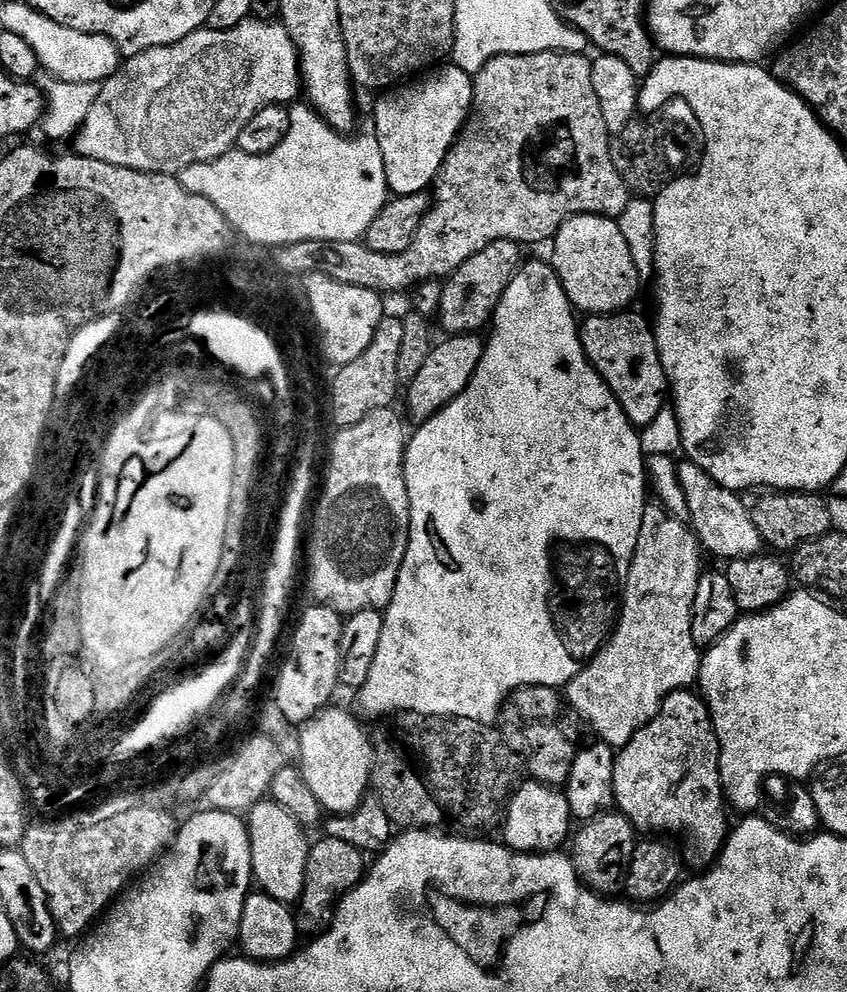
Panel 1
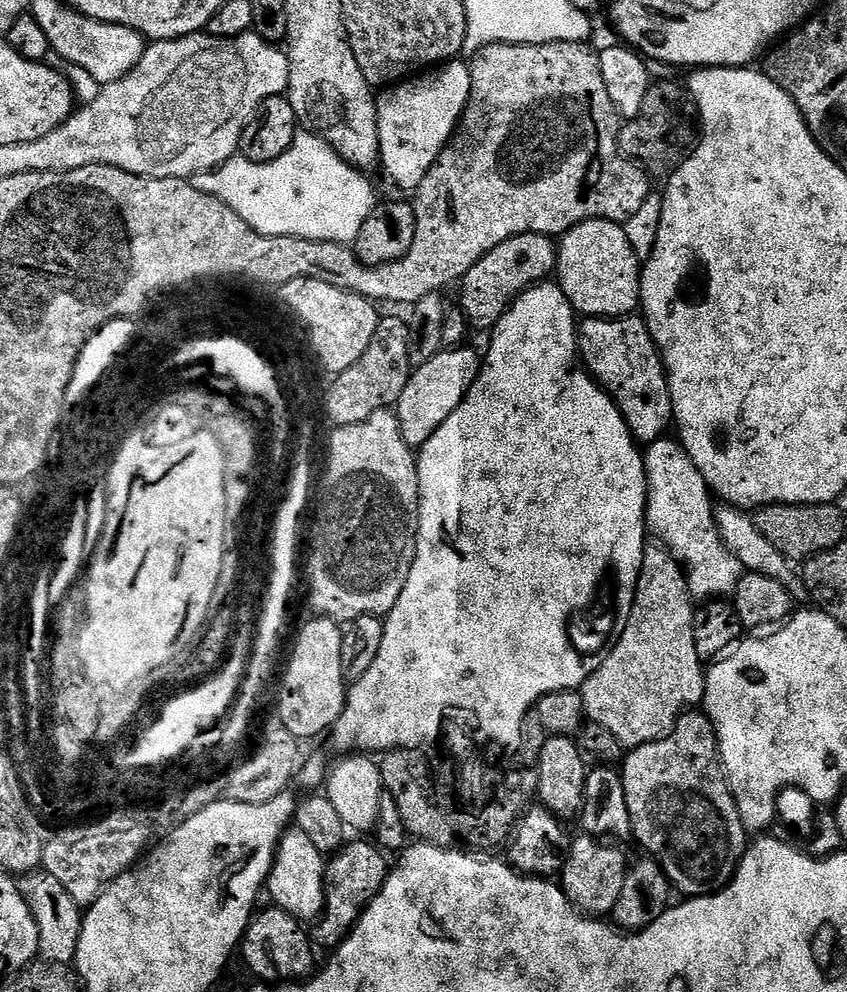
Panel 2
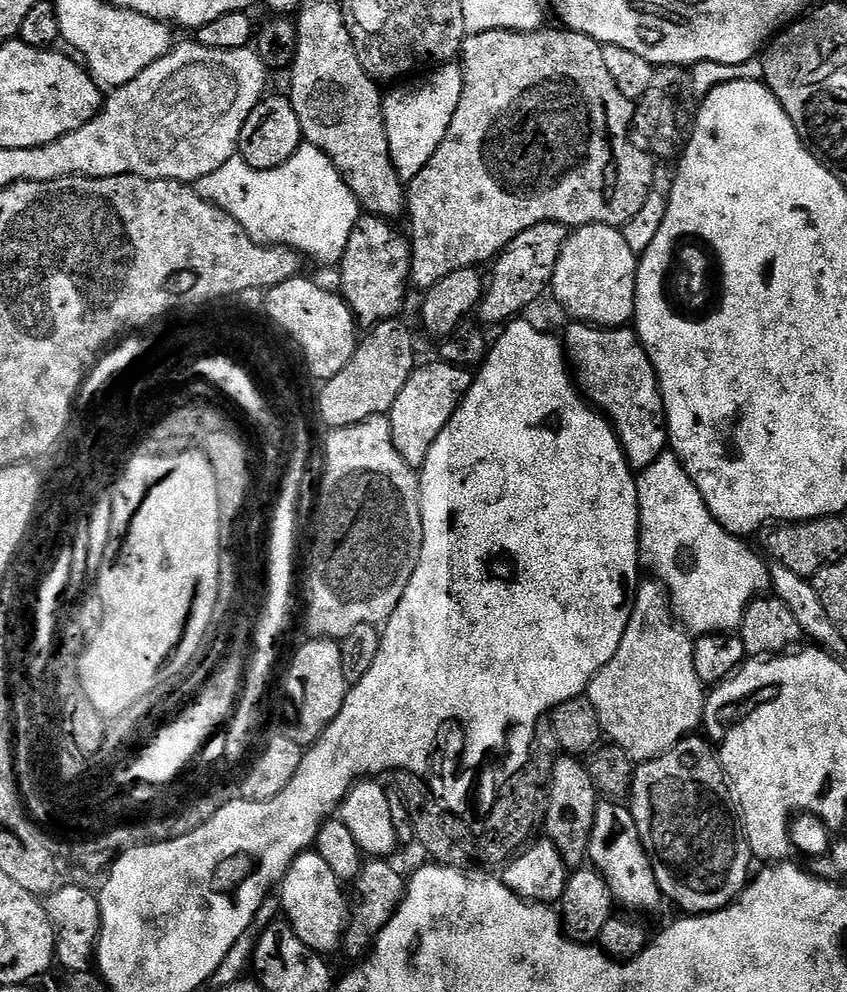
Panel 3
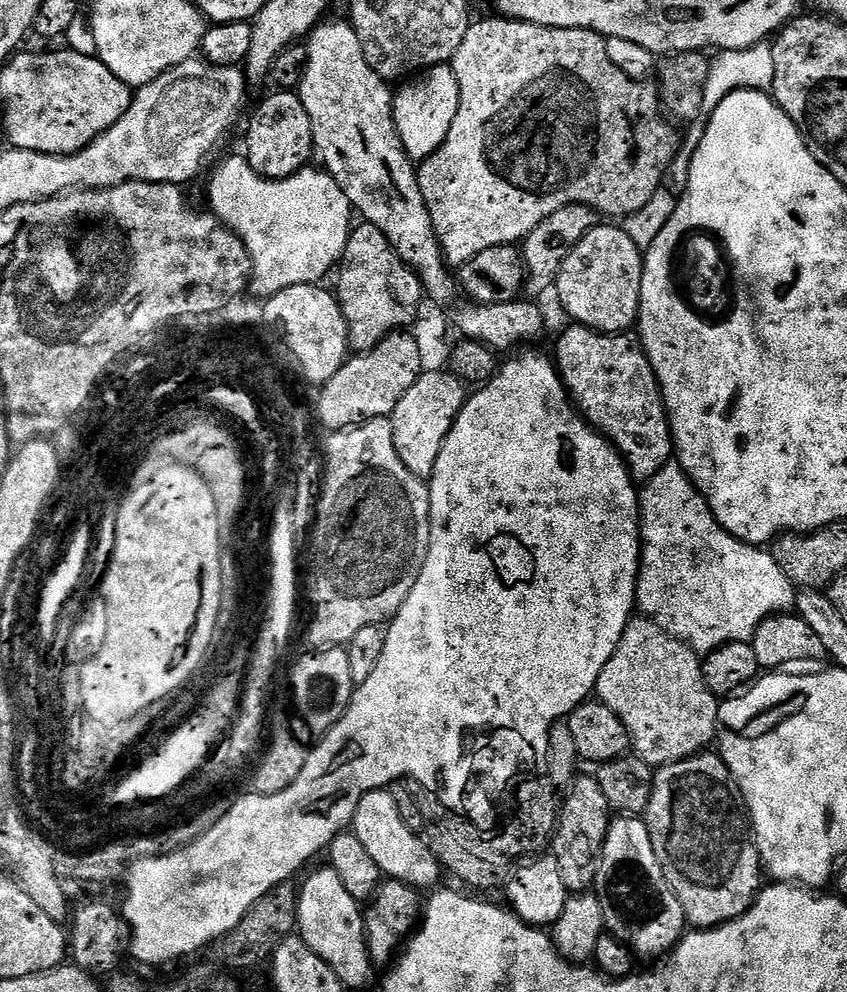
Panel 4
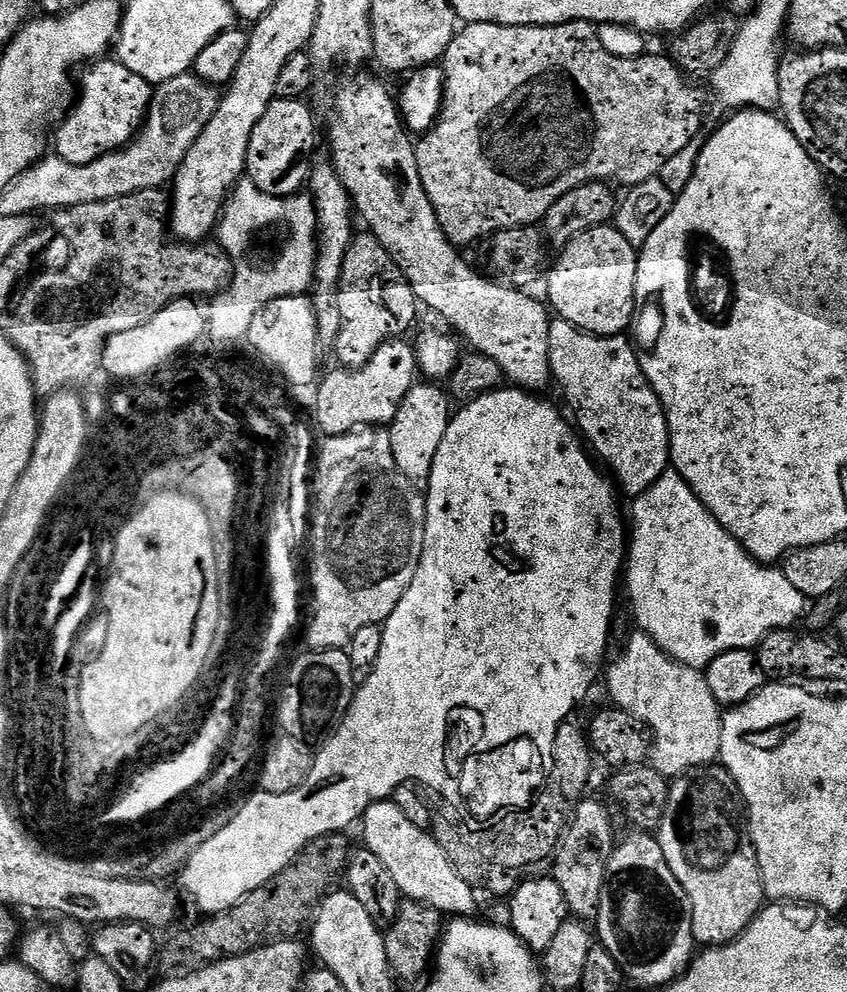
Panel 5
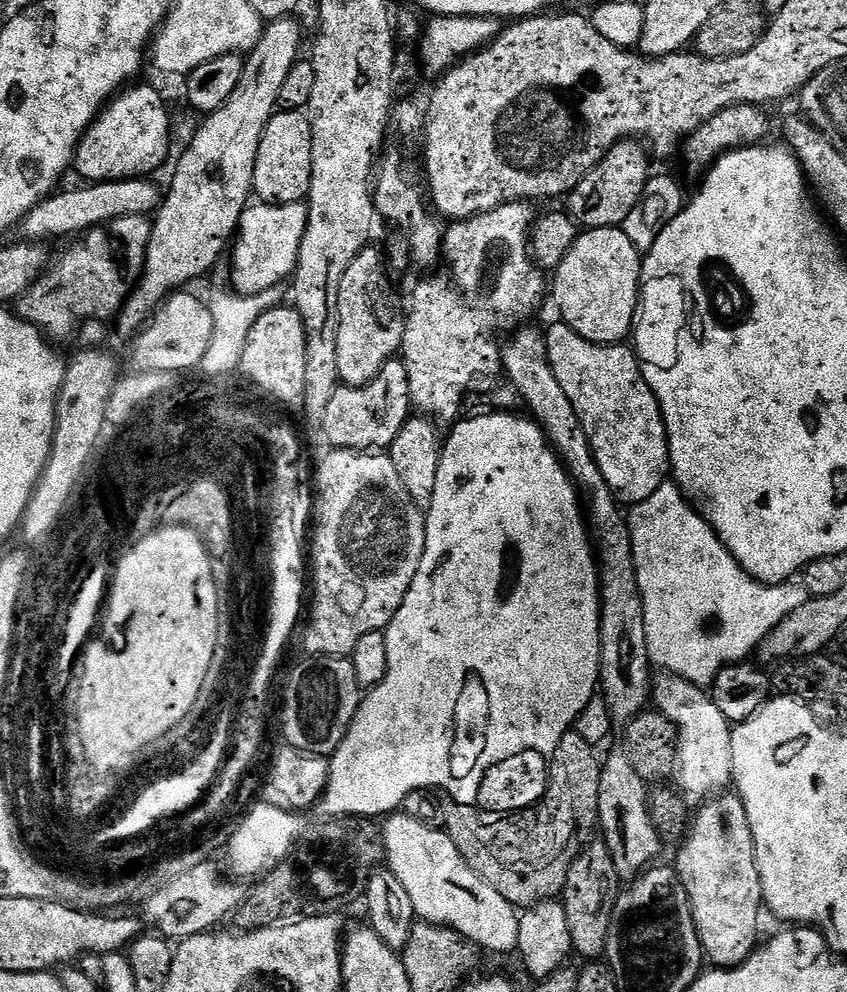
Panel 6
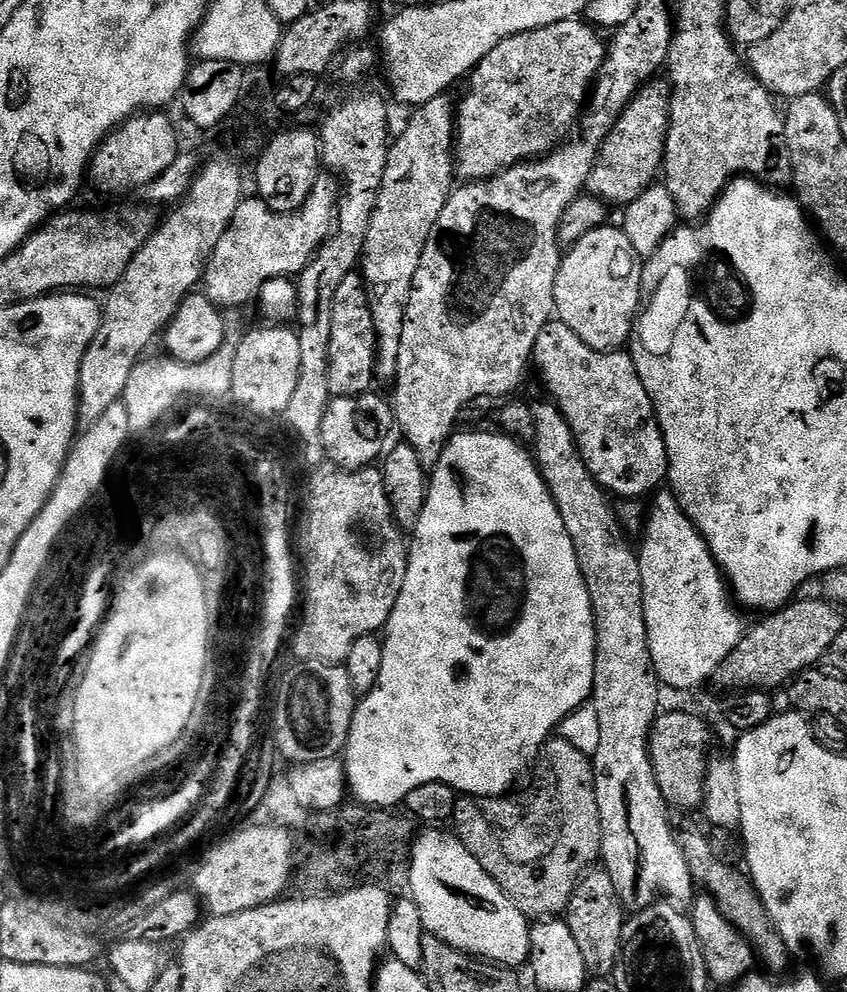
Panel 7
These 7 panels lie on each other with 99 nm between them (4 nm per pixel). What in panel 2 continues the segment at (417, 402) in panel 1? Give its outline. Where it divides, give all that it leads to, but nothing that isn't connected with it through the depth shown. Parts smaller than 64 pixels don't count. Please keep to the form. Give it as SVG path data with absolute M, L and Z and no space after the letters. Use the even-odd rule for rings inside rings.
M449 347L447 350L433 354L425 364L413 367L412 377L406 382L406 390L402 390L402 398L398 398L394 409L398 418L398 426L402 430L402 438L408 443L409 448L419 450L424 447L426 442L430 442L430 438L438 430L438 426L442 426L442 422L446 422L446 418L450 418L450 414L454 414L454 410L458 410L458 406L464 401L464 396L470 390L470 386L478 378L482 356L479 351L476 353L474 349L468 347Z

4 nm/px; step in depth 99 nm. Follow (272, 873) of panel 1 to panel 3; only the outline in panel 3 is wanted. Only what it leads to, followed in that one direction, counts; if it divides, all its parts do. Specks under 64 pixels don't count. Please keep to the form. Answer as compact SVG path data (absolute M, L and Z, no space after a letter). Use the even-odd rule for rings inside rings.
M315 850L302 853L288 867L288 873L278 885L278 899L287 923L291 924L298 938L315 952L329 954L341 951L350 904L346 892L340 888L343 888L342 882Z

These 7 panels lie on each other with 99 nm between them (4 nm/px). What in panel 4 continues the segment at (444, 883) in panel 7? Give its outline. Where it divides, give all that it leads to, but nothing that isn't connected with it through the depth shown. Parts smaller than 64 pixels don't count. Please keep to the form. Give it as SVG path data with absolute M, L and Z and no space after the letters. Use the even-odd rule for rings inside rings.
M377 790L366 794L362 802L358 802L358 810L350 828L356 833L358 842L366 846L366 854L370 854L374 862L378 862L385 877L411 884L417 890L432 890L439 885L436 883L442 875L440 862L427 843L402 822L402 814L398 814L398 806L394 806L391 791Z

